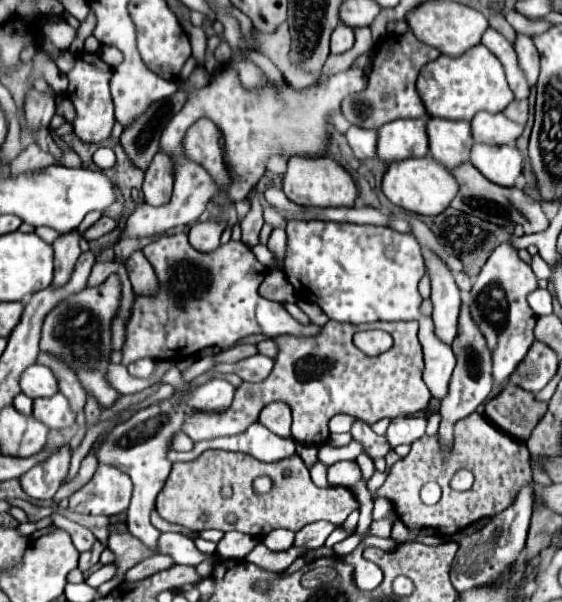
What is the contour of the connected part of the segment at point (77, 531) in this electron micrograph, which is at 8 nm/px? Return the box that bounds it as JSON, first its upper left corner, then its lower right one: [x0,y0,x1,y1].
[52,514,96,552]

